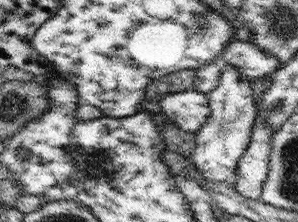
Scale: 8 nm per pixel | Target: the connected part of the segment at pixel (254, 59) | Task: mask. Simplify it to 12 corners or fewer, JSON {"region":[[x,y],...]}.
{"region":[[231,40],[220,54],[252,81],[272,76],[279,58],[250,41]]}

